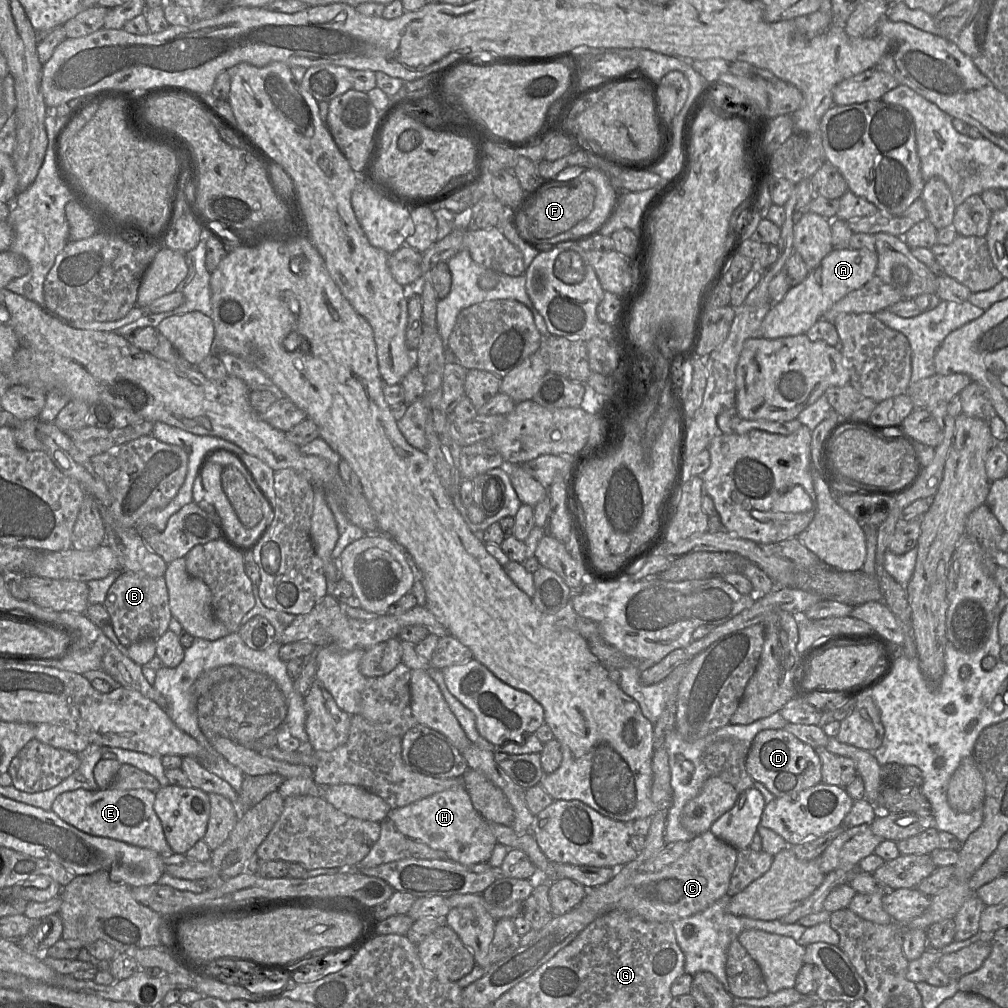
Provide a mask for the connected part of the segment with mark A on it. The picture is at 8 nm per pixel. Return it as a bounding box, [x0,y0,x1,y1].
[761,250,877,339]

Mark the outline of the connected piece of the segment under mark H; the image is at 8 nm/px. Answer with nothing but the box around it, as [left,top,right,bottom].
[387,785,497,865]

